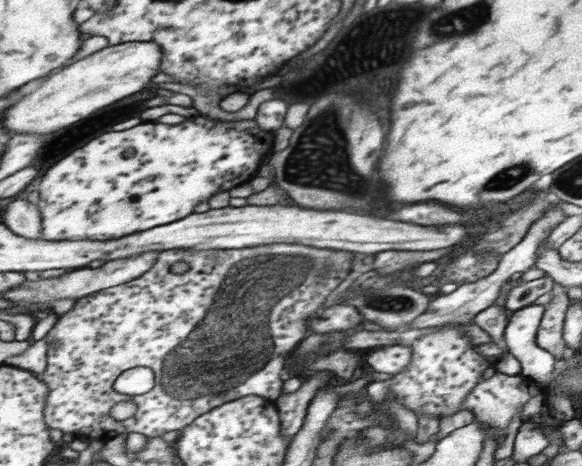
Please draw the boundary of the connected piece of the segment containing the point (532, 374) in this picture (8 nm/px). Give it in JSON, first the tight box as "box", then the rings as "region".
{"box":[503,304,554,386],"region":[[[530,304],[511,312],[503,334],[506,352],[520,363],[519,374],[542,386],[554,378],[552,375],[554,358],[535,343],[544,310],[545,306],[542,304]]]}

